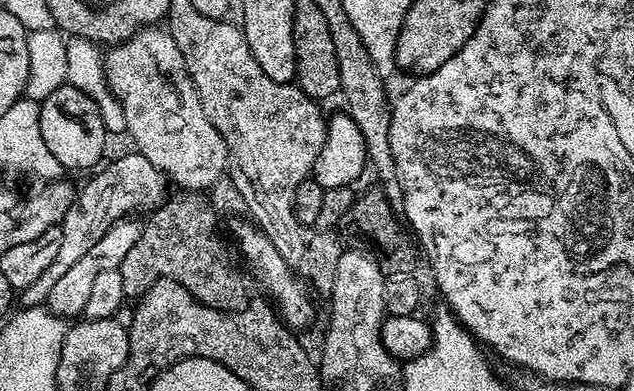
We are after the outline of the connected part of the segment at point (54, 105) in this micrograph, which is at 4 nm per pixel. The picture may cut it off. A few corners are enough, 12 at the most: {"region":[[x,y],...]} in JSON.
{"region":[[69,83],[38,110],[40,135],[63,170],[103,160],[96,103]]}

